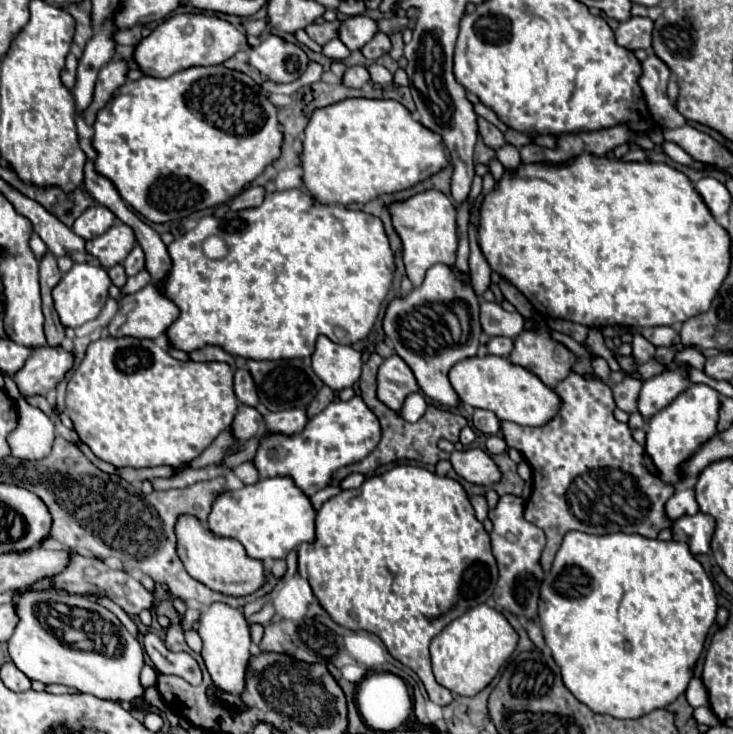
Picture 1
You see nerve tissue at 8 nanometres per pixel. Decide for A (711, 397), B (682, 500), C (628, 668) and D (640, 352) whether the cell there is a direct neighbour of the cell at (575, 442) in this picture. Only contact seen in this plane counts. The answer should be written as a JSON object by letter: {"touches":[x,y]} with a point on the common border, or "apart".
{"A":{"touches":[666,481]},"B":{"touches":[666,503]},"C":{"touches":[595,534]},"D":"apart"}

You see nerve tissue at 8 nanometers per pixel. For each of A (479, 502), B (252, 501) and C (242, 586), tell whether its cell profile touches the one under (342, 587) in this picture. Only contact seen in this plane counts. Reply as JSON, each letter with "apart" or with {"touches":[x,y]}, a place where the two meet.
{"A":{"touches":[473,510]},"B":{"touches":[315,528]},"C":"apart"}

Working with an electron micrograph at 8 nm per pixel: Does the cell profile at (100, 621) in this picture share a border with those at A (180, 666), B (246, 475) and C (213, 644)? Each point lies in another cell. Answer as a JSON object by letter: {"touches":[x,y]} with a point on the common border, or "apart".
{"A":{"touches":[143,648]},"B":"apart","C":"apart"}

